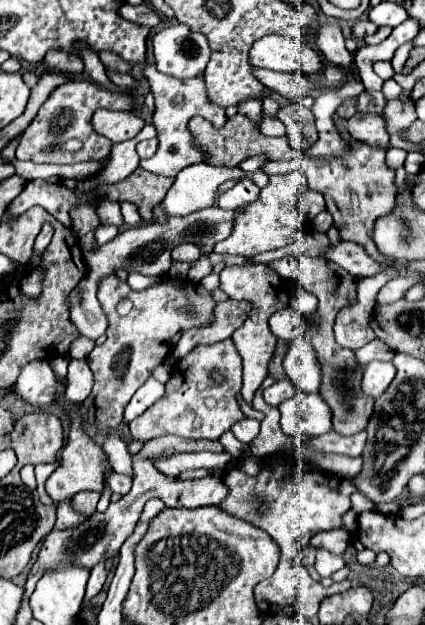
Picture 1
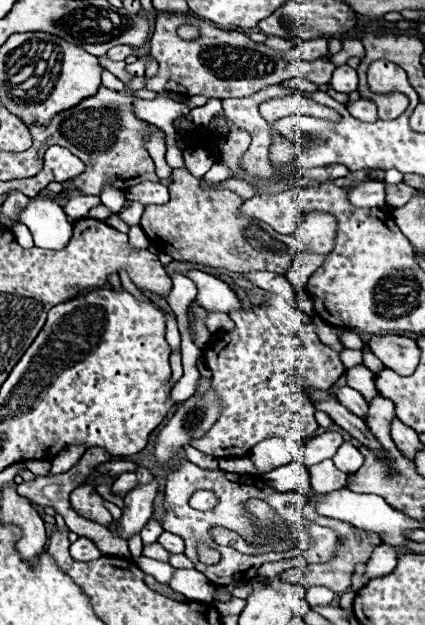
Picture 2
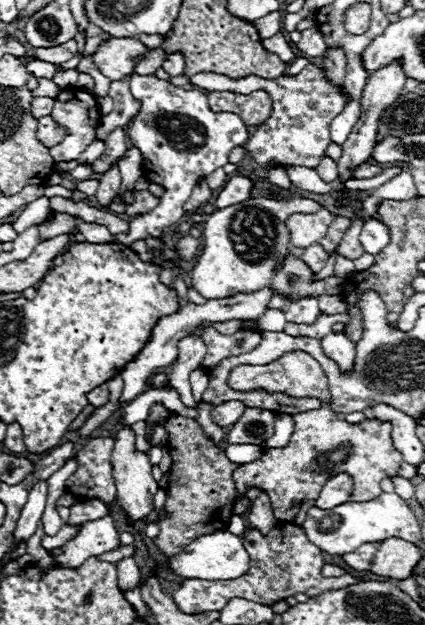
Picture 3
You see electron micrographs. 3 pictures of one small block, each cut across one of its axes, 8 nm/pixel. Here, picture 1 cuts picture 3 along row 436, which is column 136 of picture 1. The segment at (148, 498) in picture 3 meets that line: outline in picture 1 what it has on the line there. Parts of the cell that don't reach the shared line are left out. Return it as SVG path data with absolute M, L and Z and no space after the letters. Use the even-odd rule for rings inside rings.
M98 110L92 118L92 126L98 134L110 138L112 142L124 142L134 138L142 130L144 120L134 116L132 112Z

